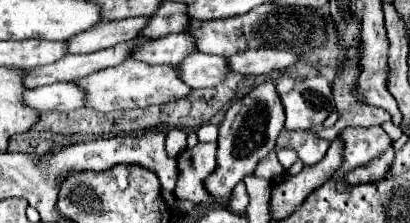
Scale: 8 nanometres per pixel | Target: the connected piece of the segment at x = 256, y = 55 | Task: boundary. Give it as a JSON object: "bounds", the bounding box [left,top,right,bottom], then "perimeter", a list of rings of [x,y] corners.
{"bounds":[226,48,298,76],"perimeter":[[[254,48],[246,52],[236,52],[234,56],[226,58],[226,62],[230,64],[230,70],[248,76],[248,74],[270,74],[274,70],[286,70],[292,68],[298,60],[290,52],[278,52],[274,48]]]}

